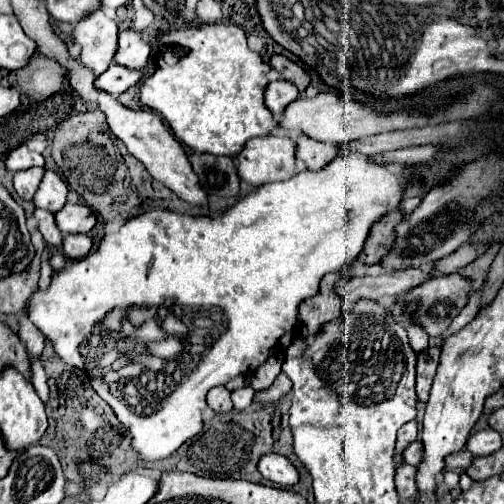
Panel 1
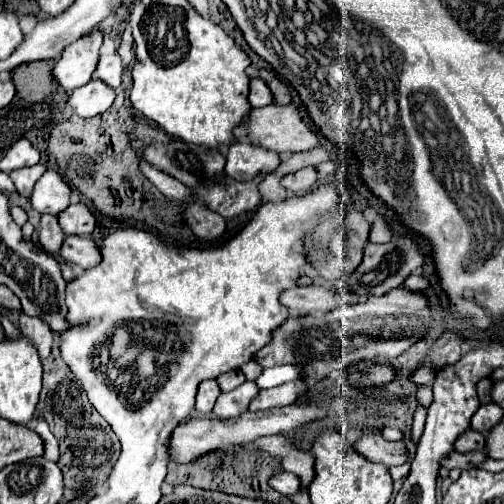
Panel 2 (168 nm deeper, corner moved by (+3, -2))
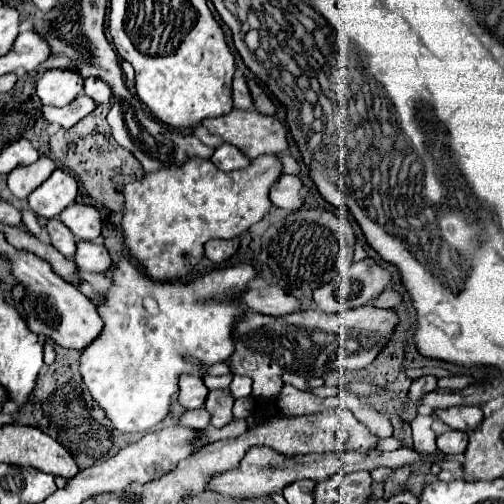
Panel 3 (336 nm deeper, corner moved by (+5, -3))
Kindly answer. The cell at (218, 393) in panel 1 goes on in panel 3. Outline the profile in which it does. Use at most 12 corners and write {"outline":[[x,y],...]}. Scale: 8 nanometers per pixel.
{"outline":[[180,377],[178,403],[204,407],[210,391],[202,377]]}

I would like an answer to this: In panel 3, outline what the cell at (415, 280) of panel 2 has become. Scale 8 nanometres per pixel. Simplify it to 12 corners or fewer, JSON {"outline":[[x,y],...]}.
{"outline":[[386,289],[372,305],[396,307],[402,301],[398,291]]}

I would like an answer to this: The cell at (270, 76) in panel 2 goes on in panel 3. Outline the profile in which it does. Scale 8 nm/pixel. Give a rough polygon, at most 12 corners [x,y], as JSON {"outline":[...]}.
{"outline":[[250,79],[254,107],[260,113],[274,115],[276,105],[268,93]]}

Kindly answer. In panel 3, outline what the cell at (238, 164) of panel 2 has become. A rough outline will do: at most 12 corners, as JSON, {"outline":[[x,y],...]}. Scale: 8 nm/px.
{"outline":[[230,143],[214,151],[212,161],[220,171],[250,165],[242,151]]}

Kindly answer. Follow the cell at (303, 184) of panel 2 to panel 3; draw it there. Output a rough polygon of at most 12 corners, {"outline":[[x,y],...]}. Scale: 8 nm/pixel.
{"outline":[[282,175],[270,189],[270,201],[282,209],[302,205],[302,181]]}

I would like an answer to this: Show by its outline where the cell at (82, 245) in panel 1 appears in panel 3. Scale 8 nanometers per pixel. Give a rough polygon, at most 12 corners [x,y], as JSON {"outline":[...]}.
{"outline":[[78,241],[74,263],[80,273],[104,273],[110,267],[102,243]]}

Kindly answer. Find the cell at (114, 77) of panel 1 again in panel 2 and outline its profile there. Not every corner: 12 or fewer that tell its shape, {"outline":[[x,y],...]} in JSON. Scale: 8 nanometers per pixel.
{"outline":[[100,80],[68,94],[72,114],[92,118],[112,106],[116,92]]}

